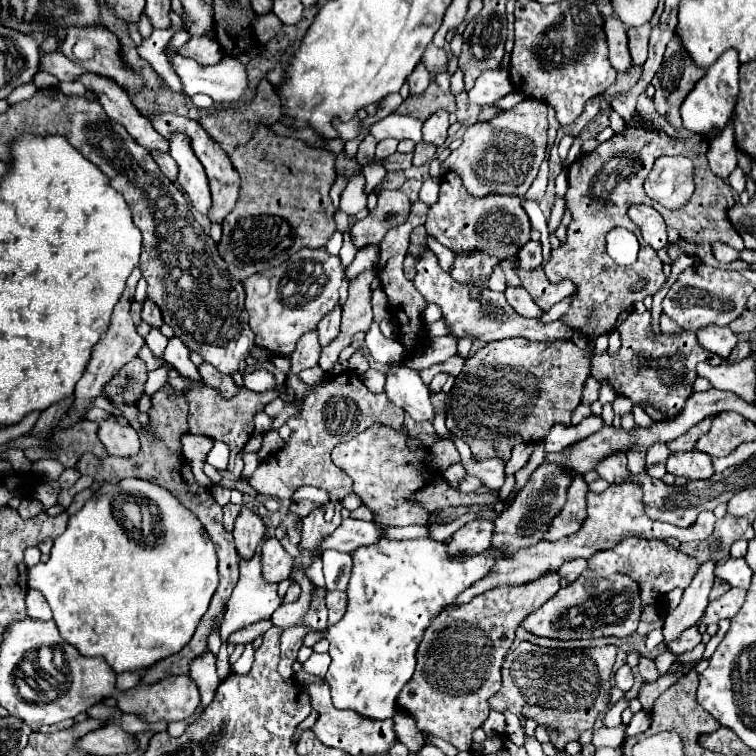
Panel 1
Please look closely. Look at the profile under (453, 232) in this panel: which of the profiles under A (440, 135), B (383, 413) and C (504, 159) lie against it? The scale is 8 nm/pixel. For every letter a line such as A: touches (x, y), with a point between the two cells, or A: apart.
A: apart
B: apart
C: touches (473, 194)

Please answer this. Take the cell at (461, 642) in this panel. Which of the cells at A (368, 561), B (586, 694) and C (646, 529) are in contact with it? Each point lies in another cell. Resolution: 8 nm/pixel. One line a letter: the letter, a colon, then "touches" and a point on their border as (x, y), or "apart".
A: touches (416, 651)
B: touches (490, 697)
C: touches (507, 585)

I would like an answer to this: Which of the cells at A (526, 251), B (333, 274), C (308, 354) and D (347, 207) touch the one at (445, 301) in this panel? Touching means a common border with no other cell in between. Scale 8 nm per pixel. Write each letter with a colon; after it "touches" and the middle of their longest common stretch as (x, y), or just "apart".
A: apart
B: apart
C: apart
D: apart

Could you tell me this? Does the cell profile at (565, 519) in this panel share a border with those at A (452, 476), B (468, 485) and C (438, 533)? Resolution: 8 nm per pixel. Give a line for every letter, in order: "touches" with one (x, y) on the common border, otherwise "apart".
A: apart
B: apart
C: apart

